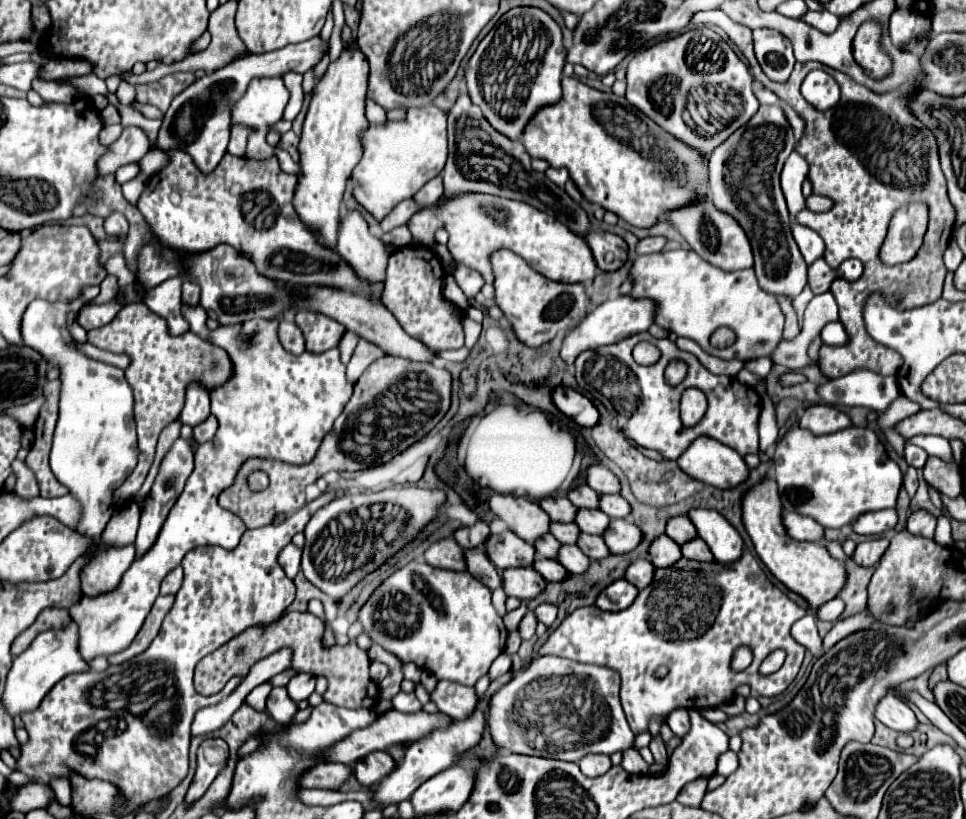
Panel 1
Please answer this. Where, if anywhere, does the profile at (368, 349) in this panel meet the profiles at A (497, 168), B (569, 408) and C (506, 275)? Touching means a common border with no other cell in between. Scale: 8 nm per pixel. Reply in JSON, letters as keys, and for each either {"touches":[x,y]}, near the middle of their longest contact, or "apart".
{"A":"apart","B":"apart","C":"apart"}

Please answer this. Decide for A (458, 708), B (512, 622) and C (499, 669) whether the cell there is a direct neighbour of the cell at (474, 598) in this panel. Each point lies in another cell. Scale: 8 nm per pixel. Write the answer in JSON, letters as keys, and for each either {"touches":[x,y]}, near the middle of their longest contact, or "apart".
{"A":{"touches":[456,682]},"B":{"touches":[504,625]},"C":{"touches":[494,660]}}

